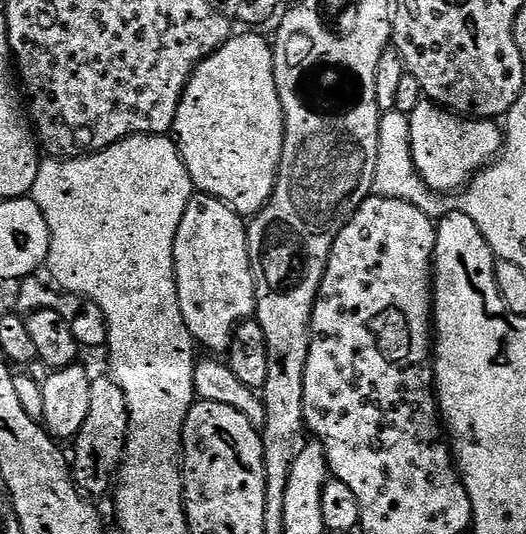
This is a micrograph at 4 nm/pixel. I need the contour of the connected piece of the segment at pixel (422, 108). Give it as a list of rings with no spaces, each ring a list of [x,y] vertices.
[[[420,100],[416,104],[416,108],[410,111],[408,121],[410,123],[408,143],[410,156],[414,162],[414,169],[417,170],[419,178],[434,192],[454,190],[457,186],[462,185],[462,187],[465,187],[470,179],[499,153],[504,141],[503,127],[497,121],[467,118],[452,114],[449,110],[435,106],[429,100]]]

